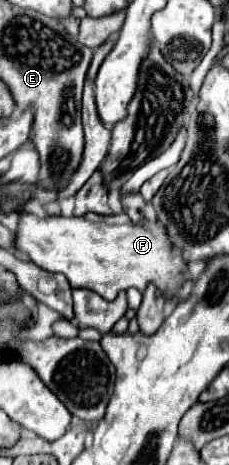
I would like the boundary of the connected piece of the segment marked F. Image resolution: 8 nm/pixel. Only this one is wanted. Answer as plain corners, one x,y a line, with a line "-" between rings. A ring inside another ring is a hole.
21,213
17,251
29,253
31,261
49,273
63,273
71,287
85,287
113,301
119,291
129,287
141,293
153,283
165,297
175,297
177,291
191,281
187,261
175,253
167,229
159,221
143,219
133,223
127,213
101,217
87,213
85,217
49,217
41,219
31,213

